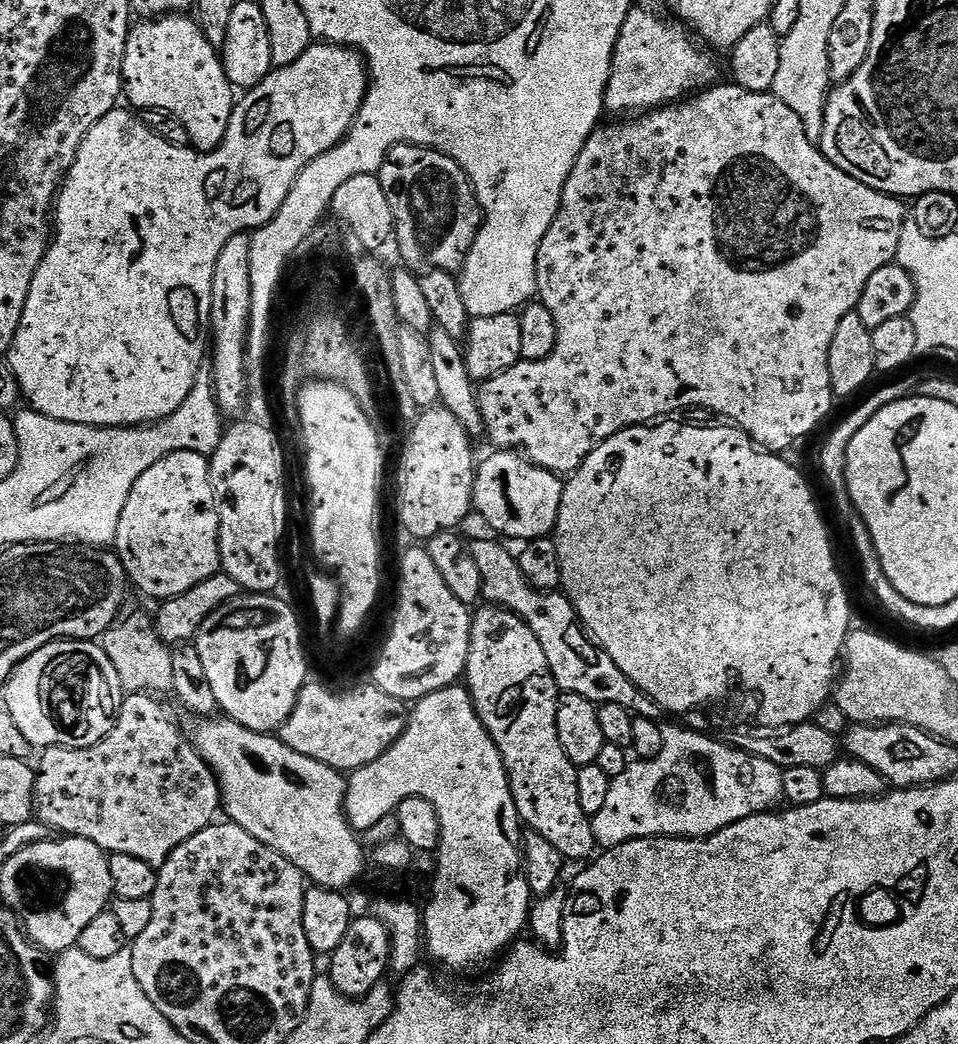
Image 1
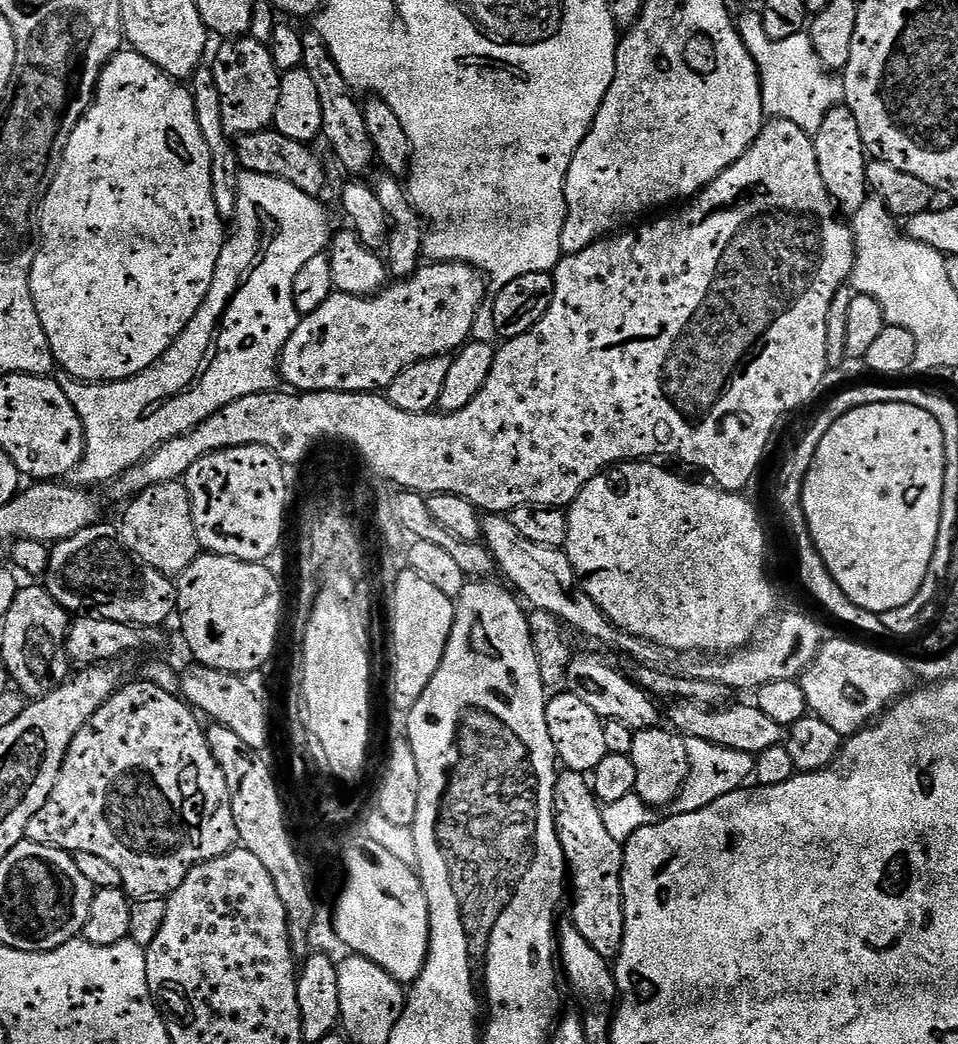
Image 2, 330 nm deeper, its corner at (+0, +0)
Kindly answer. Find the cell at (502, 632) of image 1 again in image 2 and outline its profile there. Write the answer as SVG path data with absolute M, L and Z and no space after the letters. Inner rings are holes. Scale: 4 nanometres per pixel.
M561 771L554 786L556 833L562 842L564 863L570 873L570 923L610 962L620 954L624 937L624 899L622 874L624 873L624 846L606 830L602 822L602 805L592 792L589 777L582 772Z

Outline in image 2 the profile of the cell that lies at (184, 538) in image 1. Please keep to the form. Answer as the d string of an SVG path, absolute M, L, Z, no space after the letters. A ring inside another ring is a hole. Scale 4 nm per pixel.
M171 480L150 486L142 490L139 496L133 496L125 508L128 509L124 512L124 524L119 525L120 539L124 541L124 547L133 556L145 560L147 564L154 566L154 570L163 572L169 578L176 578L196 561L197 556L201 555L202 549L196 537L196 527L192 517L192 499L188 497L188 490L183 483Z

